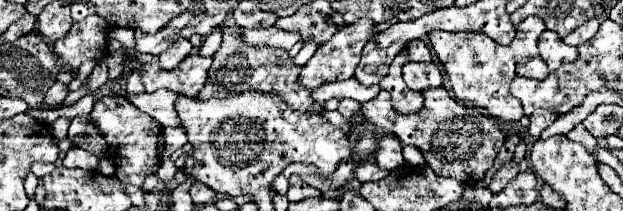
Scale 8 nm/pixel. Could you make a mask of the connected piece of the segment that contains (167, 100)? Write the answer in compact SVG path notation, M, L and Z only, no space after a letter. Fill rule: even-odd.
M157 90L151 94L145 92L145 94L137 94L137 96L131 96L127 92L119 92L119 94L125 96L129 102L133 102L141 112L155 118L159 124L179 126L179 118L177 118L177 110L175 110L175 102L177 102L179 94L173 94L171 90Z

